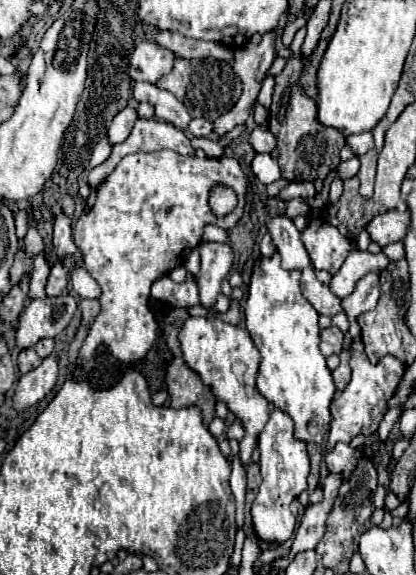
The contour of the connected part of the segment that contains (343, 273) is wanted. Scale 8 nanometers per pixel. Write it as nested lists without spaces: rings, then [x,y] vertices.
[[[350,251],[346,261],[342,263],[342,267],[338,269],[338,273],[332,277],[330,281],[330,291],[344,299],[346,295],[350,295],[358,283],[358,279],[362,279],[366,273],[370,271],[378,271],[382,273],[388,265],[388,257],[384,253],[378,253],[378,255],[372,255],[368,251]]]

